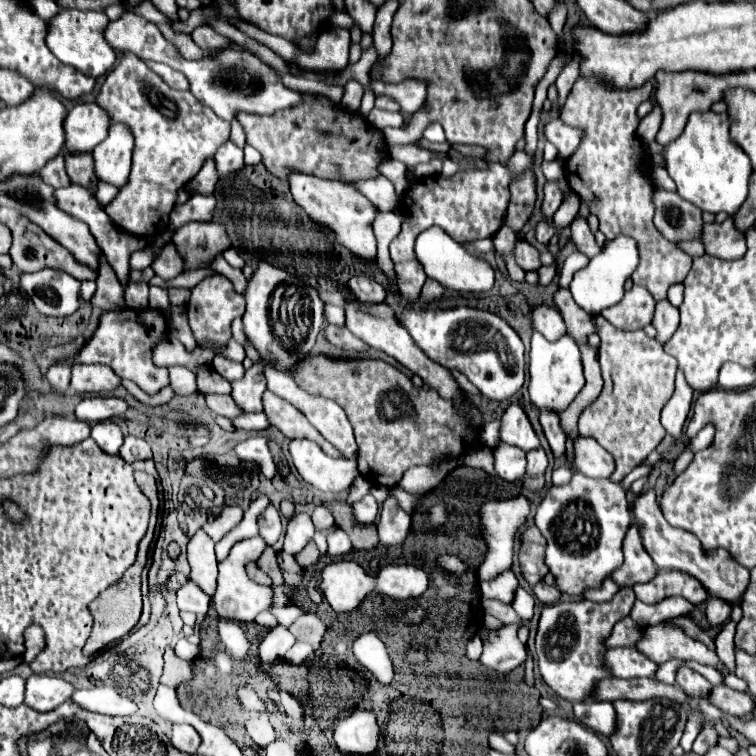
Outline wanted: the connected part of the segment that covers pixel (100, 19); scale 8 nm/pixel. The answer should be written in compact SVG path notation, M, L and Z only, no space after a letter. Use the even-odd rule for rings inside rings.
M60 10L58 16L50 20L48 30L48 48L52 54L76 70L84 72L86 76L98 78L112 70L116 62L116 52L104 38L104 30L110 24L110 18L104 12L80 12L80 10Z

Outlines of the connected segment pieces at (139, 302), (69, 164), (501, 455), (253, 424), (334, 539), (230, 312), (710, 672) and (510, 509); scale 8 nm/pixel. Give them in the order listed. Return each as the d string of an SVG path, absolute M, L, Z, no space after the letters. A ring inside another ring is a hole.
M144 281L131 282L124 290L126 306L132 309L143 309L148 306L149 284Z
M80 154L80 156L66 156L66 172L70 176L72 184L78 184L86 188L90 194L96 192L96 176L92 168L92 156L90 154Z
M500 444L494 450L496 470L502 480L508 482L524 482L526 478L526 454L518 446Z
M264 412L260 414L244 414L244 416L238 416L234 420L234 426L236 428L244 428L244 430L264 430L268 428L268 418Z
M334 528L334 530L328 534L328 554L330 554L330 556L346 554L350 548L352 548L352 544L350 544L348 536L346 536L340 528Z
M216 274L212 278L204 278L198 286L192 288L186 314L198 344L204 340L216 340L220 344L226 344L232 338L232 332L230 332L232 320L244 314L244 298L240 298L240 294L234 292L234 286L230 284L228 278L224 278L222 274Z
M688 662L690 668L694 668L696 672L700 672L702 676L706 676L706 680L712 684L712 686L722 686L724 684L724 676L720 672L716 672L714 668L708 668L708 666L702 666L698 662Z
M520 494L516 498L508 498L508 500L496 500L496 502L485 502L480 510L480 528L482 528L482 538L488 546L488 552L484 556L484 562L478 570L478 578L494 578L496 574L500 574L502 570L512 566L512 554L514 554L514 536L516 532L526 524L526 518L530 514L530 500Z

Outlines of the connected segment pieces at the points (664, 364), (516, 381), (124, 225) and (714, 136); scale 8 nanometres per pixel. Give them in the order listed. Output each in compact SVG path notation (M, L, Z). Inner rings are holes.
M594 316L600 336L598 362L602 368L604 388L600 396L582 410L578 430L582 436L592 436L614 456L614 482L622 482L648 454L660 444L666 430L660 424L660 410L674 392L676 360L662 350L662 344L648 338L644 330L622 332L604 316Z
M458 306L454 310L406 310L402 314L402 318L398 318L398 320L400 320L400 324L404 324L408 328L408 332L412 334L416 344L424 350L424 354L430 360L436 360L444 368L460 370L462 374L468 376L468 380L474 386L478 386L478 390L484 396L488 396L492 400L506 400L522 388L524 376L526 376L524 374L524 344L522 344L520 336L516 334L516 330L498 314L494 314L490 310Z
M124 54L116 62L96 96L96 104L108 112L110 124L126 124L134 136L130 180L106 206L106 214L118 228L134 236L166 232L168 214L174 208L178 190L186 186L200 172L204 162L216 154L216 148L228 140L230 122L200 104L194 94L172 90L132 54Z
M692 112L684 132L668 146L661 146L655 140L644 142L649 155L661 153L666 160L666 170L678 186L678 194L696 204L706 212L736 214L748 194L748 178L752 174L750 158L730 138L730 116L708 112Z

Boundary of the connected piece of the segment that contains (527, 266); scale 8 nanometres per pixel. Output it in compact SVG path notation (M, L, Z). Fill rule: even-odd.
M516 244L514 246L514 258L516 258L516 264L524 270L524 272L530 272L530 270L538 270L542 264L538 260L538 250L532 248L530 244Z

